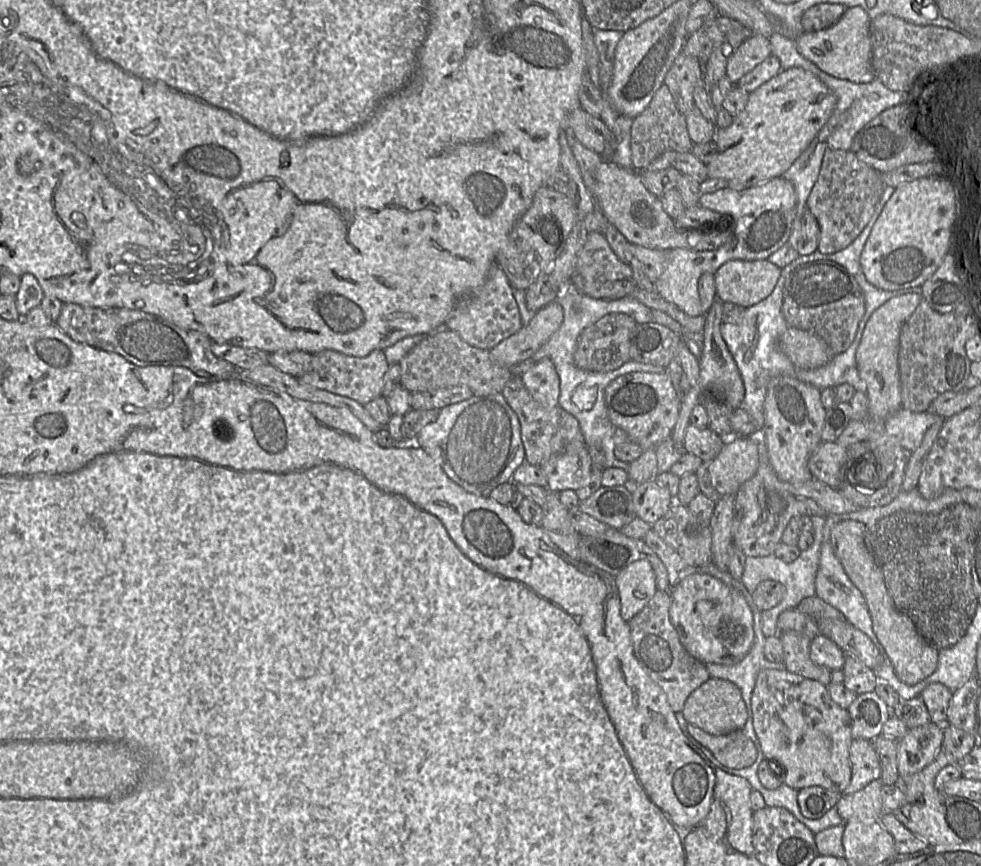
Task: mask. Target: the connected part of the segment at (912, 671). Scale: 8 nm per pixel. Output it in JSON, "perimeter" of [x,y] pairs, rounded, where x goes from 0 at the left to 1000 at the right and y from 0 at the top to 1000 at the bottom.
{"perimeter":[[[860,600],[850,606],[846,617],[847,630],[862,663],[878,682],[889,715],[890,729],[900,746],[914,782],[926,791],[948,781],[956,769],[957,751],[945,742],[936,731],[930,716],[917,707],[905,684],[900,661],[881,626],[883,606],[874,600]]]}

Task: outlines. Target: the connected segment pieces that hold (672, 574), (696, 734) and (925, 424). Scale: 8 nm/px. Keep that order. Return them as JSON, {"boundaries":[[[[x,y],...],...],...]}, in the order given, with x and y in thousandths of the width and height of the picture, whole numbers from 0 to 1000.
{"boundaries":[[[[664,610],[655,621],[676,649],[680,657],[682,676],[686,679],[698,666],[709,662],[710,656],[702,652],[688,634],[678,627]]],[[[690,822],[689,828],[695,842],[700,844],[703,852],[716,867],[723,885],[732,887],[725,880],[725,873],[748,888],[766,885],[771,879],[774,865],[756,842],[726,849],[699,834],[694,822]]],[[[918,470],[902,485],[906,501],[917,505],[926,521],[919,567],[935,562],[945,527],[964,484],[946,475],[931,476]]]]}

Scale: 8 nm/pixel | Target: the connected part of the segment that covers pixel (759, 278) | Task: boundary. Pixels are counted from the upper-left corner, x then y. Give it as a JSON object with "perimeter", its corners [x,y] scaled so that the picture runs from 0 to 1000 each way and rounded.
{"perimeter":[[[743,300],[727,318],[731,344],[759,357],[782,344],[796,309],[781,300]]]}

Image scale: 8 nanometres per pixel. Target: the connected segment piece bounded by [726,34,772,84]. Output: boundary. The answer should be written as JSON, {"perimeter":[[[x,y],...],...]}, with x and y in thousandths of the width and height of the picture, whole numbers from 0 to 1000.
{"perimeter":[[[768,39],[743,65],[740,88],[747,97],[750,97],[786,62],[785,44],[775,39]]]}

